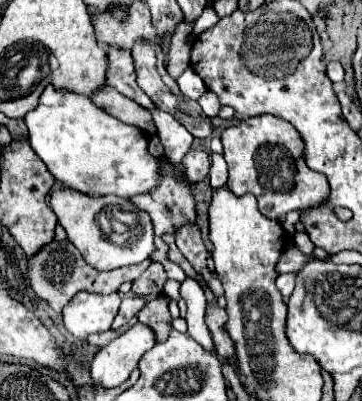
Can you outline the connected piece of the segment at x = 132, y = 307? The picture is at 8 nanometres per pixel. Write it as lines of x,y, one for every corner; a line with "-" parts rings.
124,296
122,304
120,304
120,312
118,312
112,328
120,328
120,326
128,324
144,306
146,306
144,298
140,298
140,296

